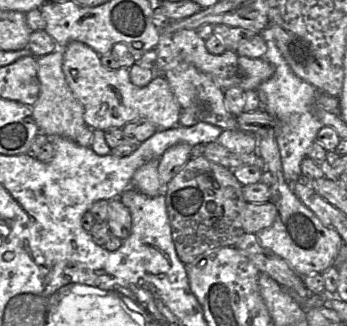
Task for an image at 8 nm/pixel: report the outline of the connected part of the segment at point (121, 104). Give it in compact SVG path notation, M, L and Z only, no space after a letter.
M70 42L63 49L63 72L75 98L84 107L84 121L92 130L122 128L129 122L147 119L158 130L176 127L181 107L176 101L165 77L155 74L145 87L137 87L130 81L128 68L109 69L102 65L100 55L81 42Z

